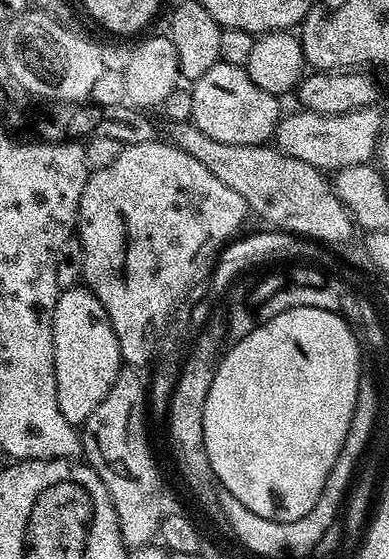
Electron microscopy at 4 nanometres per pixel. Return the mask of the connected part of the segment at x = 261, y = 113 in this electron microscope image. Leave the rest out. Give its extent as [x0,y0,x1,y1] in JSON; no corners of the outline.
[188,62,280,144]

